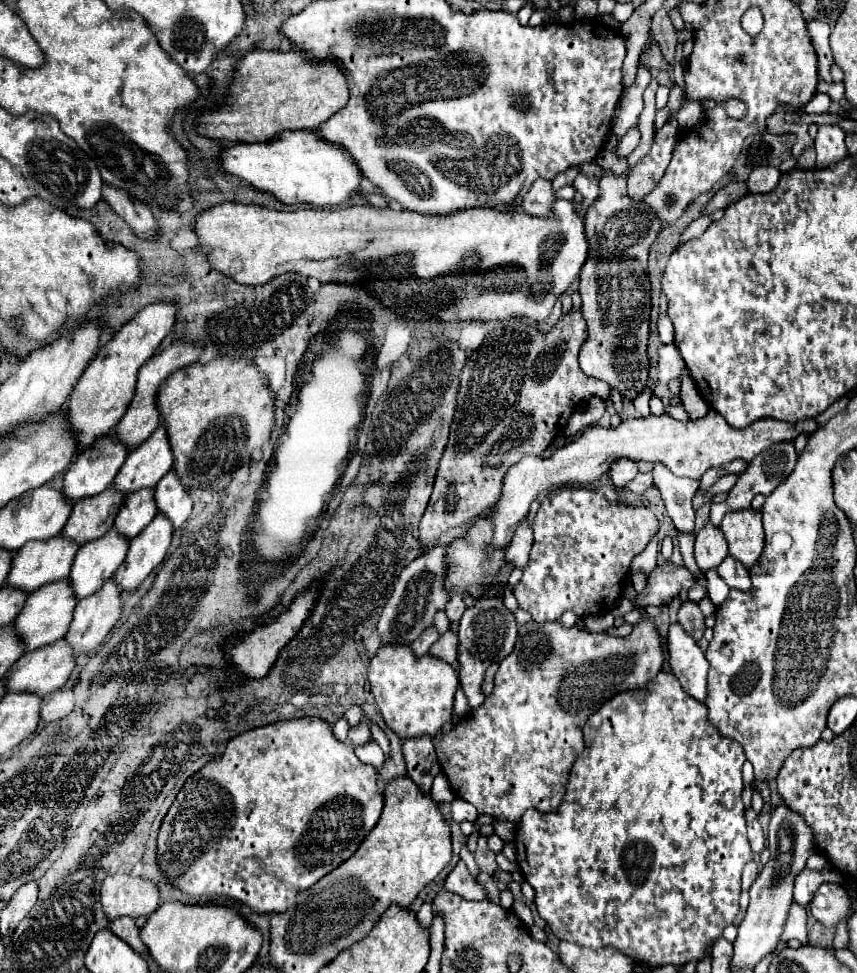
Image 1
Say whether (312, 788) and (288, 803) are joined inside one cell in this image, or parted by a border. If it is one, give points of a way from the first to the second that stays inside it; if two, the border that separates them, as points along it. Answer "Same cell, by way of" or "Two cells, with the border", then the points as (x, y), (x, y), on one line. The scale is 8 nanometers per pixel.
Same cell, by way of (311, 797)

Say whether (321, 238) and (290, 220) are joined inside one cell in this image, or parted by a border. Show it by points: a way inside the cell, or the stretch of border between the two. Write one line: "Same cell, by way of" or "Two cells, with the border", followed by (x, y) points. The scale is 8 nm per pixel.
Same cell, by way of (305, 232)

